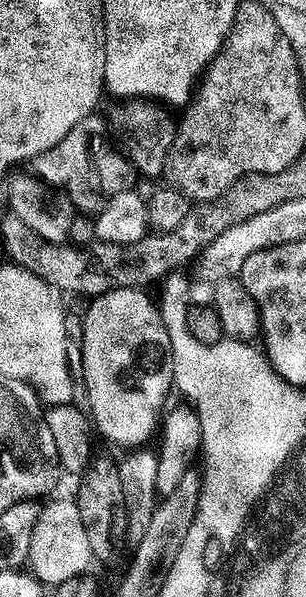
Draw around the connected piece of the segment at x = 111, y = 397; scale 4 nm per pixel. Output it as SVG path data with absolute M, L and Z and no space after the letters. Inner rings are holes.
M119 288L96 295L85 310L85 323L81 326L81 374L89 389L88 413L95 423L96 433L98 430L117 446L131 446L127 448L144 447L141 445L158 433L166 409L165 397L174 389L169 333L161 319L158 303L145 294L148 293L144 289Z

